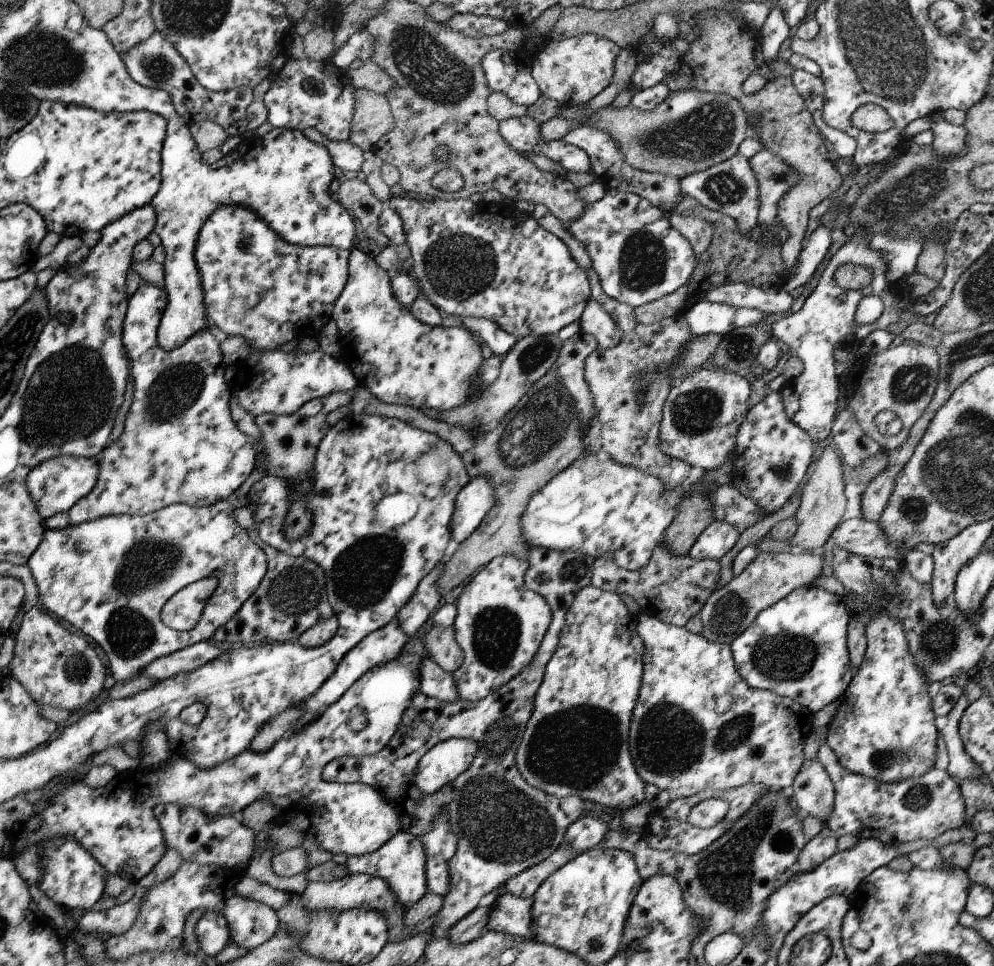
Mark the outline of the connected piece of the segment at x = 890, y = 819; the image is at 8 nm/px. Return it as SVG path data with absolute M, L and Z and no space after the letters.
M826 742L819 746L816 760L829 774L835 788L833 811L825 827L832 829L836 838L852 834L858 839L876 839L885 845L896 846L922 838L934 840L946 830L966 824L961 786L954 782L944 765L936 766L919 777L881 783L843 769Z

